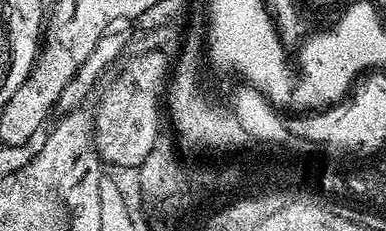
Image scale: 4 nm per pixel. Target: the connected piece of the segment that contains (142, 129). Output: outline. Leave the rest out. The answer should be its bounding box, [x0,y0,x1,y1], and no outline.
[95,54,171,168]

